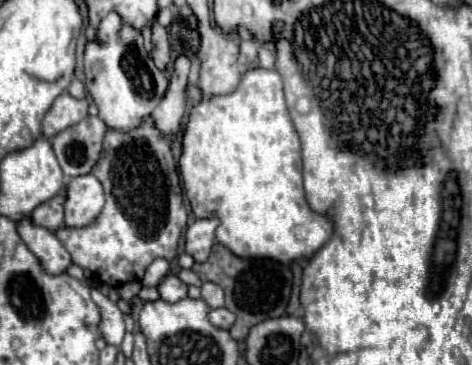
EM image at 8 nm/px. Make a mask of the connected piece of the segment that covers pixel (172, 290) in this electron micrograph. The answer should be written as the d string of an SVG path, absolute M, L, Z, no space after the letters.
M173 274L165 276L157 288L159 288L161 300L165 300L165 302L177 302L177 300L181 300L181 298L187 298L187 284L181 282L181 280L179 280L177 276L173 276Z

